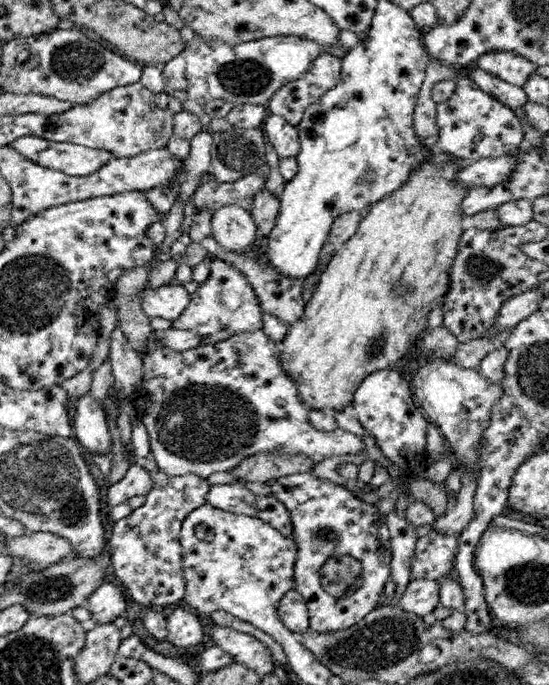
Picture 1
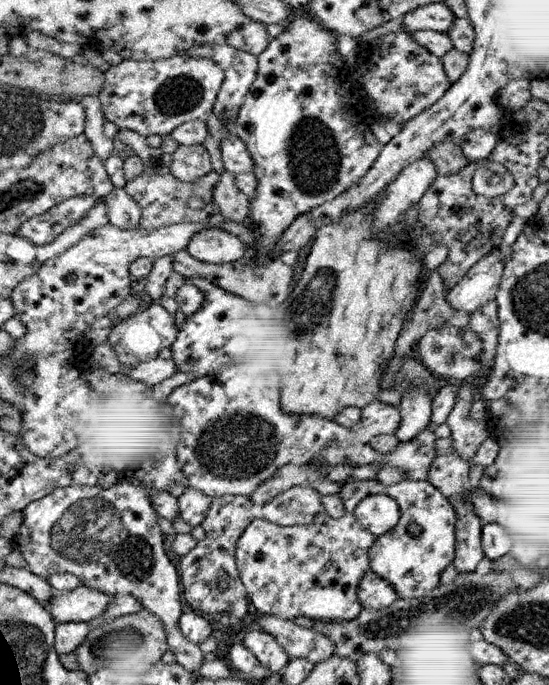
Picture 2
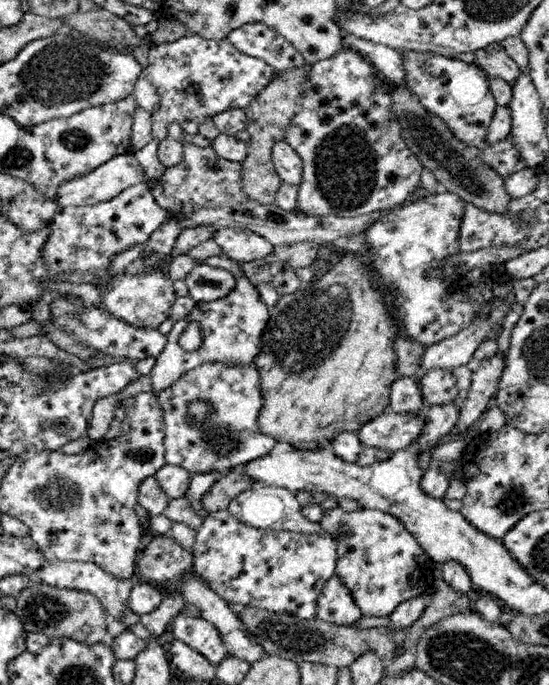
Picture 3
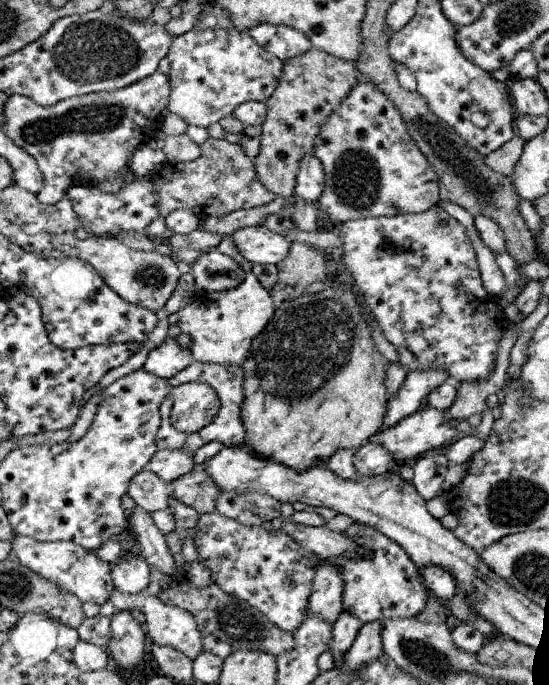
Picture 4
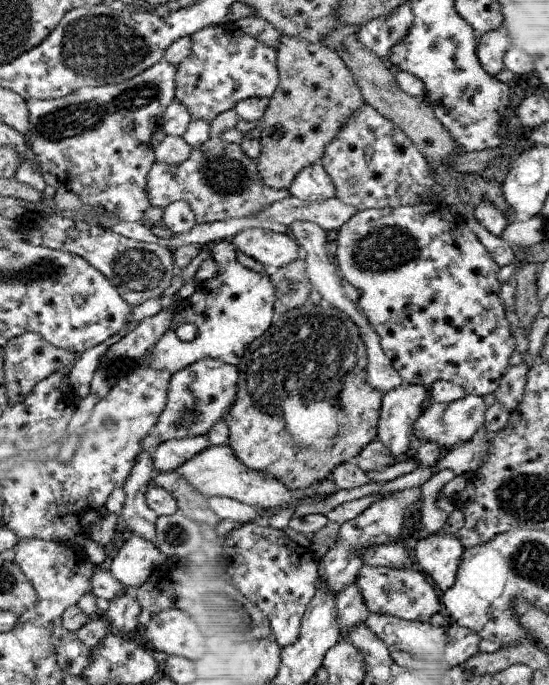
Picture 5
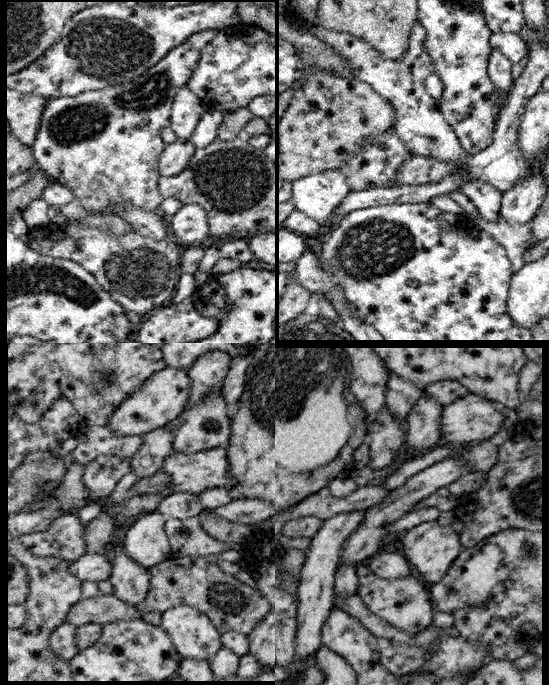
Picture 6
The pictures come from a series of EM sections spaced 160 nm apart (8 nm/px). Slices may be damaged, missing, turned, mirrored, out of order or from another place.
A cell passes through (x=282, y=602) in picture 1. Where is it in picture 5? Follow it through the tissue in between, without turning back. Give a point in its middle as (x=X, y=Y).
(x=381, y=523)

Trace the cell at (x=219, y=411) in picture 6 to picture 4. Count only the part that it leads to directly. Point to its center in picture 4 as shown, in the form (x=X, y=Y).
(x=169, y=465)

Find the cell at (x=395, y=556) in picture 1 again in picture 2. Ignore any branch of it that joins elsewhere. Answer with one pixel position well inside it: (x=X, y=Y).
(x=448, y=474)

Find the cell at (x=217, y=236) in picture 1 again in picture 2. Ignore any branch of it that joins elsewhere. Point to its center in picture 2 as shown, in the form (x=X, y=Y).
(x=215, y=246)

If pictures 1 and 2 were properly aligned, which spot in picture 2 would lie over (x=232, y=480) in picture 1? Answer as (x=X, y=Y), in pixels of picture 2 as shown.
(x=276, y=493)

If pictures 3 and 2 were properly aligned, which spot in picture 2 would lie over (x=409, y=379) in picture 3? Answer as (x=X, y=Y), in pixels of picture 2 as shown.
(x=413, y=352)

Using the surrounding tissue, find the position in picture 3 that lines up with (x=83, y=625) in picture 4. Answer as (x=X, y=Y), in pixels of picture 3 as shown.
(x=108, y=640)

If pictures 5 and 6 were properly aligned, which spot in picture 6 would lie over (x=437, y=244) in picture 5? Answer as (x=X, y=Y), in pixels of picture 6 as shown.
(x=440, y=242)

